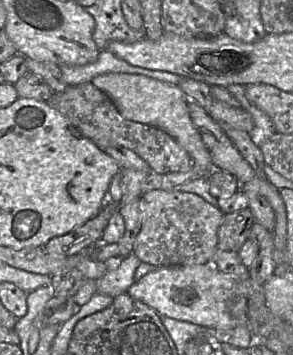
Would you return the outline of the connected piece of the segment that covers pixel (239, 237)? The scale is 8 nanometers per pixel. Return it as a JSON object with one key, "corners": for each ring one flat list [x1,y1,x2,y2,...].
{"corners":[[249,208,225,214,218,228,217,248,239,252,249,238,254,216]]}

